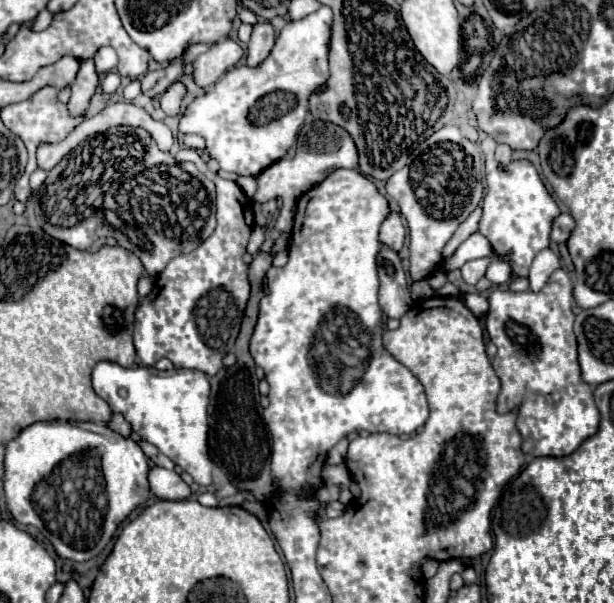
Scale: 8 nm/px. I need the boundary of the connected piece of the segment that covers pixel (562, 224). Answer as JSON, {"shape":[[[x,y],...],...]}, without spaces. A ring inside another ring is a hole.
{"shape":[[[560,214],[560,216],[556,216],[554,218],[554,222],[552,222],[552,232],[550,232],[550,238],[554,240],[554,242],[566,242],[568,240],[568,236],[570,236],[570,232],[572,232],[572,228],[574,228],[574,220],[572,220],[572,216],[570,214]]]}

